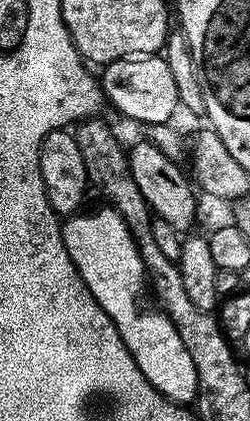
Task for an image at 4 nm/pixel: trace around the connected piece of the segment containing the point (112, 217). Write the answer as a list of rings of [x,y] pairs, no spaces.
[[[104,207],[86,216],[74,214],[64,221],[61,237],[67,246],[67,254],[71,262],[75,262],[75,270],[79,270],[95,302],[99,302],[115,322],[131,358],[135,358],[135,366],[143,370],[147,382],[169,400],[192,405],[199,391],[195,362],[191,362],[191,354],[187,354],[187,346],[183,346],[183,338],[179,338],[179,330],[175,330],[164,312],[137,312],[141,287],[147,284],[145,264],[125,220],[116,208]]]

